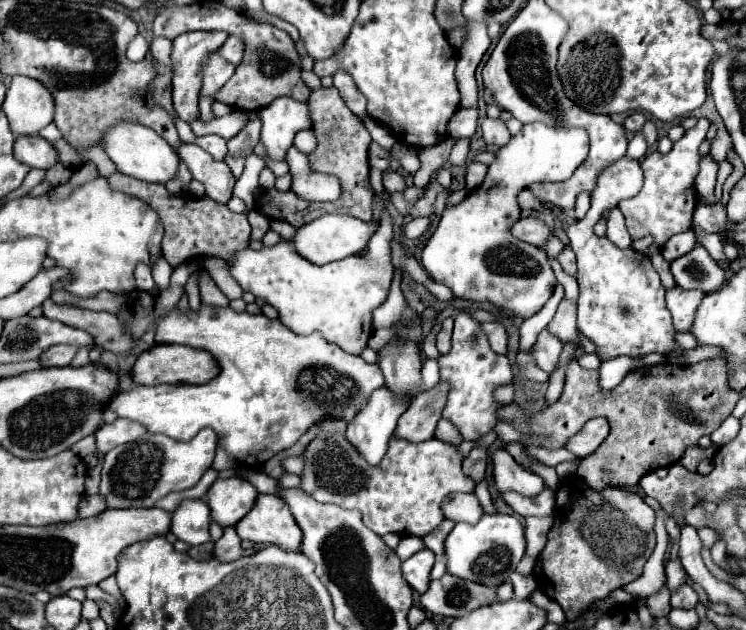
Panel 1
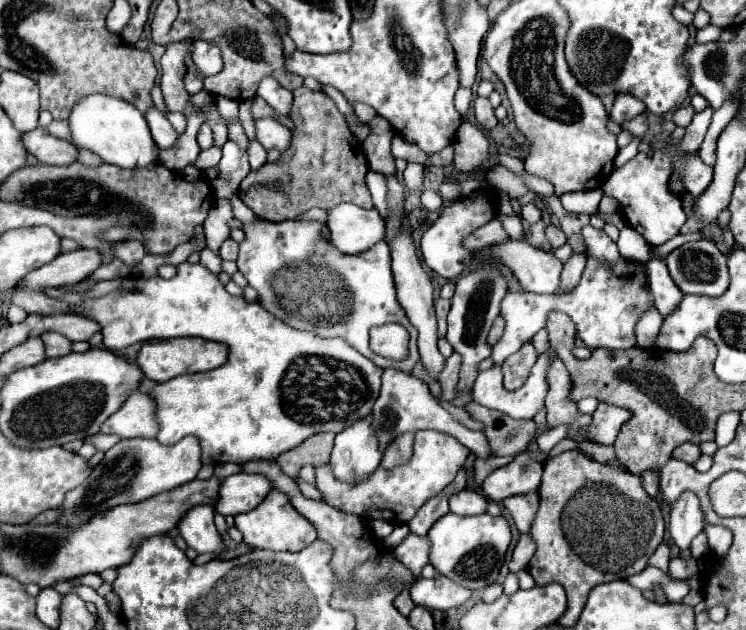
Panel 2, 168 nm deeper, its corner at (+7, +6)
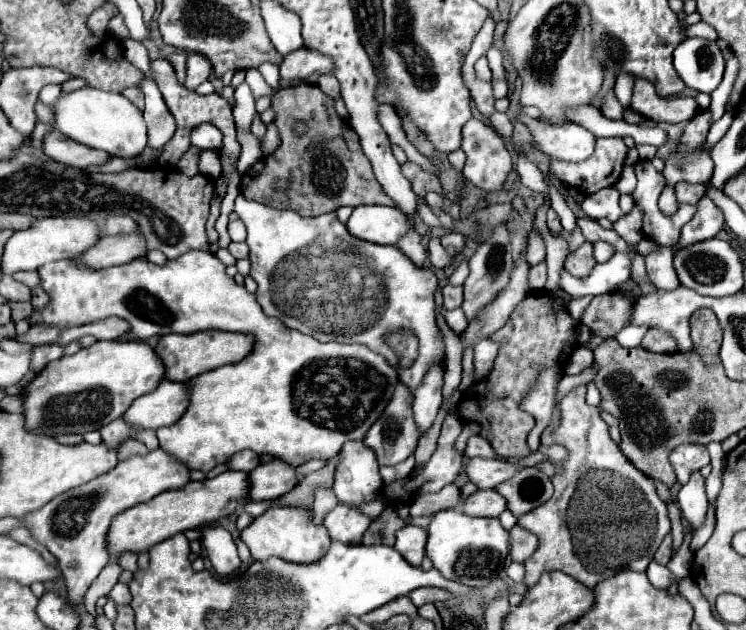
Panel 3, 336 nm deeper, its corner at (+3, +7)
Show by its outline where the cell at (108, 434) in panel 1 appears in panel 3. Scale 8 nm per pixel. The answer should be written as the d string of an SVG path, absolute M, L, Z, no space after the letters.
M162 380L154 392L136 398L136 402L126 410L124 420L132 426L150 430L172 426L186 412L188 400L190 400L188 382Z

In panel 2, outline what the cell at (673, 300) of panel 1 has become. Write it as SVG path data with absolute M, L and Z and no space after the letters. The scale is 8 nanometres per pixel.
M650 259L646 265L646 275L648 275L648 283L650 283L650 291L654 295L654 305L660 311L662 317L672 315L674 307L678 307L678 303L682 301L682 291L678 291L676 283L670 279L666 263L658 261L658 259Z

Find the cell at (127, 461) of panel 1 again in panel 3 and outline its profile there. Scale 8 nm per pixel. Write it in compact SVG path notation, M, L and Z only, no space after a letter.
M158 448L154 452L148 452L146 456L132 456L120 462L114 470L78 488L68 490L58 498L52 498L46 506L42 506L42 510L32 510L30 514L24 514L20 520L30 530L32 538L46 546L58 558L68 586L68 598L74 606L78 606L84 600L88 586L110 562L108 530L112 518L140 502L148 502L164 490L180 488L188 480L188 468L180 460L168 456L162 448Z

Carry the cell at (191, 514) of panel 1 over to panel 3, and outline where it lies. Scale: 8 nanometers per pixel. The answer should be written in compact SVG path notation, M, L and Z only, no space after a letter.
M204 526L200 528L200 532L202 532L202 546L208 552L214 572L218 576L228 576L236 572L242 560L238 556L238 550L230 532L220 526Z

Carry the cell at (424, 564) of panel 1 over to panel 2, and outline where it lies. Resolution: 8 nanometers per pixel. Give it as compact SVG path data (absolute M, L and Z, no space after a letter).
M412 533L394 549L394 557L402 561L402 565L406 565L406 569L414 577L420 577L422 567L428 563L428 553L430 553L428 539L412 535Z

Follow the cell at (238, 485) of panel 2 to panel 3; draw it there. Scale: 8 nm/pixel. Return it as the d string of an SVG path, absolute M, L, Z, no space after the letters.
M276 458L256 466L254 472L250 472L250 484L252 500L276 500L298 484L298 474L294 466Z

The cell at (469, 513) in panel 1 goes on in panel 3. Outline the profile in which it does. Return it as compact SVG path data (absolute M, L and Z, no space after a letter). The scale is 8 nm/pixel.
M476 490L464 504L464 512L470 516L498 518L506 510L506 498L496 490Z

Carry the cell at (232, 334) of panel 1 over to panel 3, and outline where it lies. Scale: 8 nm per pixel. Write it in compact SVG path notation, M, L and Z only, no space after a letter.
M190 250L186 254L182 254L178 260L166 260L164 266L158 266L158 264L152 264L150 260L146 258L138 258L138 260L132 260L128 264L122 264L122 266L110 266L110 268L102 268L102 270L90 270L82 264L78 264L76 260L58 260L58 262L50 262L50 264L44 264L38 268L38 274L40 274L40 286L42 290L50 296L48 300L48 306L44 308L34 308L32 314L26 318L28 324L32 322L46 322L48 326L82 326L82 324L90 324L90 322L96 322L96 320L104 320L104 318L110 318L110 316L118 316L118 318L124 318L130 322L132 326L132 332L134 332L134 338L138 340L148 340L150 336L158 334L158 336L164 336L164 334L170 334L170 332L182 332L182 334L190 334L190 332L198 332L198 330L232 330L232 332L244 332L244 334L254 334L256 336L256 346L252 350L252 354L248 354L244 360L240 360L238 364L230 364L212 370L212 372L204 372L196 378L190 380L190 406L186 410L186 414L176 422L172 424L170 428L158 428L156 430L156 436L160 440L160 448L166 450L170 456L178 458L180 462L184 462L188 468L192 470L200 470L200 472L208 472L212 470L214 466L218 464L224 464L234 452L238 450L254 450L256 454L272 454L272 456L278 456L294 466L298 464L304 464L312 458L334 458L342 444L348 442L348 440L362 440L368 432L368 428L378 420L378 416L382 414L382 410L388 406L392 394L394 394L394 388L396 384L400 382L398 380L398 372L394 366L390 366L380 354L376 354L374 350L370 350L368 346L362 346L362 344L340 344L340 342L328 342L328 344L322 344L314 338L308 338L306 334L298 332L298 330L292 330L288 326L284 326L278 318L272 318L272 316L266 316L260 308L260 304L256 302L256 296L250 294L242 284L236 284L234 278L230 278L226 274L226 266L216 258L212 256L210 252L204 252L204 250Z

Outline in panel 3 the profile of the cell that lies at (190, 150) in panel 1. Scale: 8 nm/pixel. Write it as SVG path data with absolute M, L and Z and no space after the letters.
M142 78L140 90L146 96L146 108L144 108L144 120L148 126L148 146L154 150L160 150L174 134L176 124L172 114L168 112L164 98L152 78Z

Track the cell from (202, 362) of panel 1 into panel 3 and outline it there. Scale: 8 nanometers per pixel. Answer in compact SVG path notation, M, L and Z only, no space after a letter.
M204 330L194 334L166 334L156 346L156 354L164 360L166 380L188 382L204 372L244 360L254 350L254 336L224 330Z

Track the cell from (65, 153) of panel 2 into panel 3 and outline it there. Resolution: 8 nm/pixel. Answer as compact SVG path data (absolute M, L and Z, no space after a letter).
M52 130L50 134L46 134L42 150L56 162L64 164L64 166L72 166L72 168L88 168L88 166L100 166L104 164L110 156L102 150L94 150L90 146L78 144L70 138L66 138L64 134L60 134L58 130Z

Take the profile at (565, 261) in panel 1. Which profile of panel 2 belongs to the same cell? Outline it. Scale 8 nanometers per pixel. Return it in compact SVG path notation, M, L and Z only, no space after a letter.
M554 225L546 227L546 237L548 237L548 241L550 241L550 245L554 249L558 249L558 247L562 247L566 243L566 235L562 233L560 227L554 227Z

